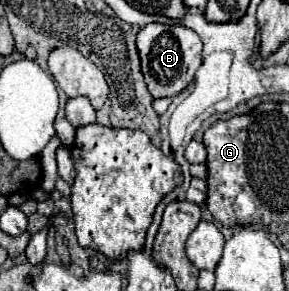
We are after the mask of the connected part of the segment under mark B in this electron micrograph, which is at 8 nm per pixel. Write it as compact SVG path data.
M149 23L137 33L137 49L141 57L141 69L149 93L159 97L175 97L181 93L195 77L201 65L201 39L195 31L189 31L185 25L163 25Z

